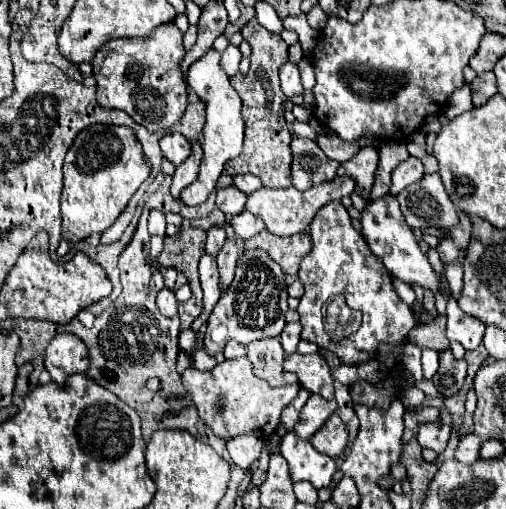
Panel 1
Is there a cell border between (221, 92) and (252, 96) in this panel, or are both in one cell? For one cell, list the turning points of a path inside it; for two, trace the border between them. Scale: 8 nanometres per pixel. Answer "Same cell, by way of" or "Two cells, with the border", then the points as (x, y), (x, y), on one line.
Two cells, with the border (224, 171), (225, 165), (241, 154), (245, 128), (242, 116), (242, 99), (237, 91), (231, 87), (229, 76)

